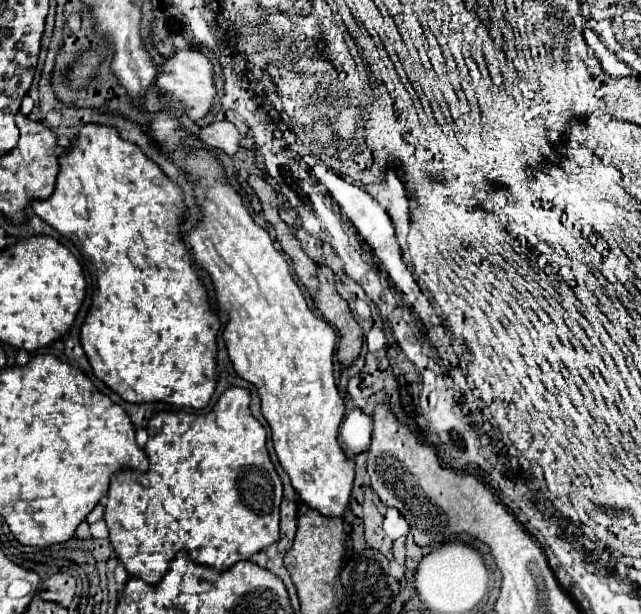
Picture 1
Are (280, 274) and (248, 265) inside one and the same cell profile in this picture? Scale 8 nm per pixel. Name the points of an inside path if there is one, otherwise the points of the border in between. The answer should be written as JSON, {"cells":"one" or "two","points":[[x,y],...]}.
{"cells":"one","points":[[264,271]]}

